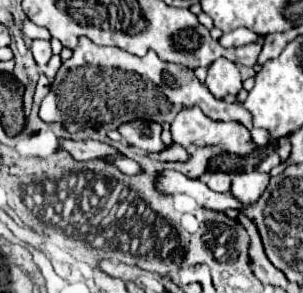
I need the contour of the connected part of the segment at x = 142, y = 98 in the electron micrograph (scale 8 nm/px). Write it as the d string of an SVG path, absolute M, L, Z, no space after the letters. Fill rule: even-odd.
M79 38L77 46L73 48L73 56L57 70L51 90L41 102L39 116L43 122L61 124L69 134L75 134L85 126L109 132L131 120L171 124L179 110L193 106L201 108L203 114L213 120L237 120L247 130L253 128L253 116L247 108L243 108L239 102L225 104L223 100L213 98L191 68L163 62L153 50L139 58L121 48L97 46L87 38Z

